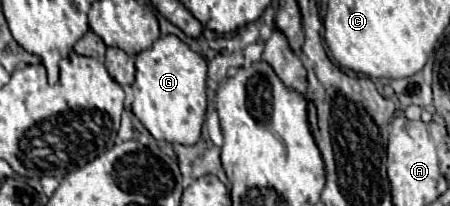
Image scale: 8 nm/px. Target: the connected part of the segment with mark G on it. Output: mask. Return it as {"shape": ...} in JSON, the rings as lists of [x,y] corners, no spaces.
{"shape":[[[177,35],[159,37],[151,51],[145,49],[135,59],[137,75],[133,83],[133,113],[145,129],[167,143],[195,145],[201,137],[201,125],[207,109],[207,61],[195,53]]]}

